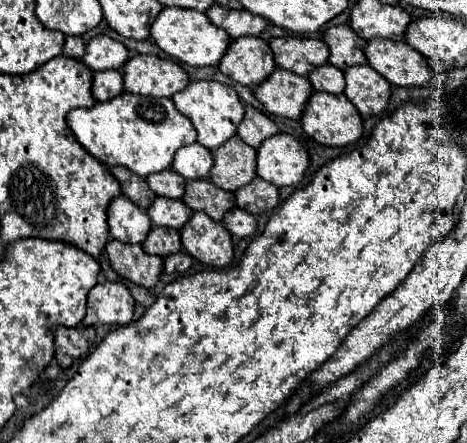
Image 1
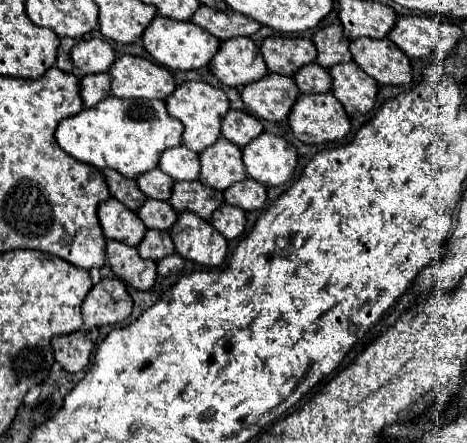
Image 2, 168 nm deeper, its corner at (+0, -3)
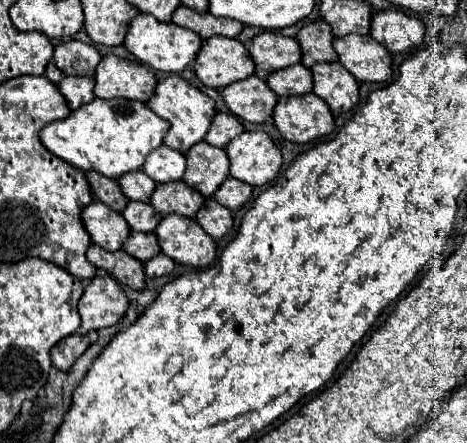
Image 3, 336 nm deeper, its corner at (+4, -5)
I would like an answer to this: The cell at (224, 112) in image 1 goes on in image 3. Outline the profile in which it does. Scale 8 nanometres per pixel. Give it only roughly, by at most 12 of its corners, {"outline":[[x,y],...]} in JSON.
{"outline":[[179,76],[157,84],[149,108],[171,124],[165,146],[201,142],[215,102]]}

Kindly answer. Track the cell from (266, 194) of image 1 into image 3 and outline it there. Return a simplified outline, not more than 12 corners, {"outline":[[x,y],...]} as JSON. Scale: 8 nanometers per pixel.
{"outline":[[227,178],[213,194],[221,206],[237,212],[253,186]]}

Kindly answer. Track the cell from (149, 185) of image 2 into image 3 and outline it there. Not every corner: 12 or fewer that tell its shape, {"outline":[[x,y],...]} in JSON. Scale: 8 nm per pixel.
{"outline":[[143,170],[123,174],[119,186],[129,200],[149,202],[155,182]]}

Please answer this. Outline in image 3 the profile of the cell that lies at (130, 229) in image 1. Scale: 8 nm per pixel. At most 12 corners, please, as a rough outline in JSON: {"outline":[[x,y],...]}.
{"outline":[[99,200],[81,212],[91,240],[109,252],[131,234],[125,218]]}

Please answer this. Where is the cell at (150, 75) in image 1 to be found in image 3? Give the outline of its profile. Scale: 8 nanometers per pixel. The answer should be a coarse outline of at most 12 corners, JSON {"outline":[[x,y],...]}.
{"outline":[[103,56],[95,96],[149,102],[155,74]]}

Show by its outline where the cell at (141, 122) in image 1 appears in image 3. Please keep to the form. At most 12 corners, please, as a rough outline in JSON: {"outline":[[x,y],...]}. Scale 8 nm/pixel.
{"outline":[[101,100],[39,132],[71,166],[121,178],[169,122],[137,100]]}

